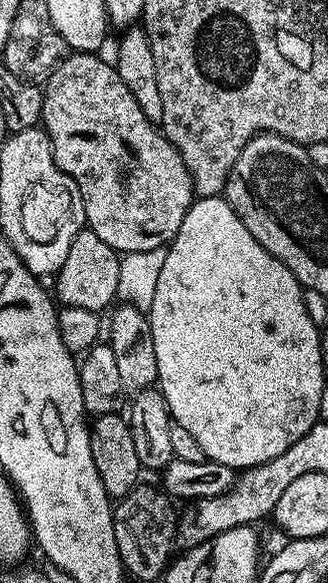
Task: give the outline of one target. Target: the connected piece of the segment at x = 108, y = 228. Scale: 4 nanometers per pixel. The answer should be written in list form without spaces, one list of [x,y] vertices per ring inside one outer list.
[[[71,52],[52,70],[42,87],[42,129],[47,131],[51,141],[53,160],[57,160],[59,167],[69,176],[73,176],[73,180],[79,186],[85,216],[87,217],[86,225],[90,230],[97,232],[97,236],[101,236],[101,240],[105,240],[105,244],[109,244],[109,248],[118,250],[120,255],[132,254],[133,252],[149,252],[153,248],[164,248],[177,236],[177,232],[181,228],[181,220],[185,220],[185,212],[190,208],[193,199],[196,197],[189,176],[189,168],[185,168],[185,160],[181,160],[177,148],[173,148],[171,141],[161,133],[160,127],[149,121],[145,116],[145,112],[141,112],[141,104],[137,104],[137,100],[133,100],[133,92],[129,92],[129,88],[125,88],[125,80],[121,80],[121,76],[115,71],[114,65],[108,59],[106,62],[105,59],[99,57],[103,56],[98,53],[81,54]]]

